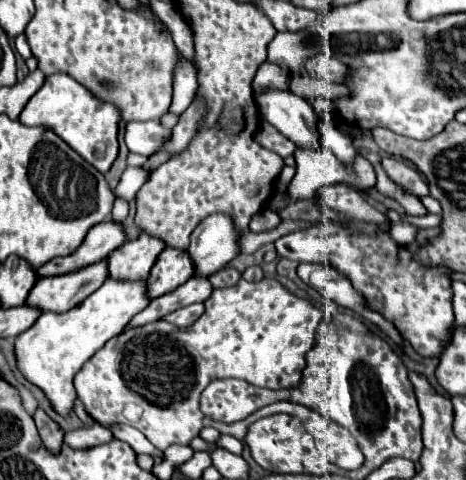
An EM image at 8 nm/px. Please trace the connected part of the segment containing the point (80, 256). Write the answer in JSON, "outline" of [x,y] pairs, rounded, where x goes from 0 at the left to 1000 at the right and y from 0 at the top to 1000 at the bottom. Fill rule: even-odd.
{"outline":[[[242,460],[212,465],[187,485],[174,515],[165,515],[144,535],[122,535],[97,548],[92,556],[84,556],[79,577],[118,577],[118,573],[144,573],[144,569],[170,565],[178,556],[191,556],[200,548],[230,540],[264,506],[268,506],[268,485],[260,469]]]}

